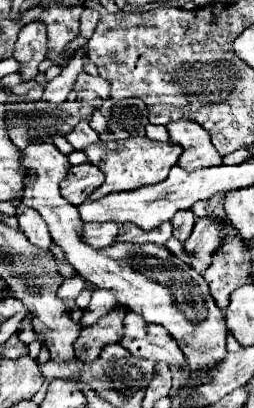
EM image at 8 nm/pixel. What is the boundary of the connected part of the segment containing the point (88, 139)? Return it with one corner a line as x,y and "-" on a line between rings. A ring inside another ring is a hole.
80,121
76,125
76,129
72,133
66,135
68,143
78,149
78,151
84,151
88,145
94,145
94,143
100,143
100,135
88,125
88,121

